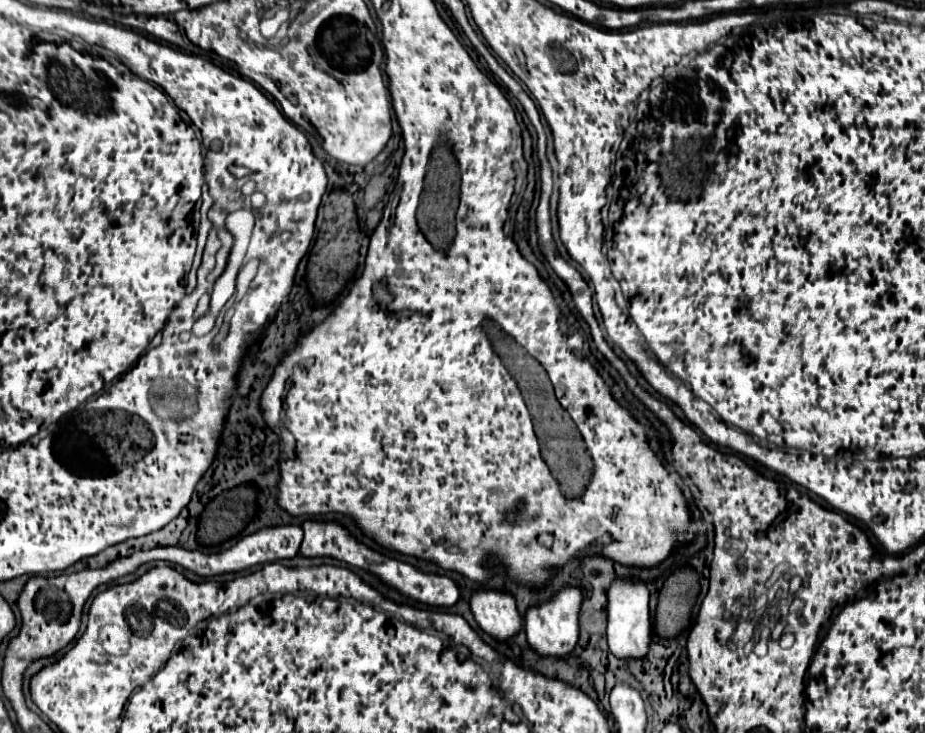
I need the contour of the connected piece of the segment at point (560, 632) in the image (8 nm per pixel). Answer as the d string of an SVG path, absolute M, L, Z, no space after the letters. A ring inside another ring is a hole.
M567 587L561 589L551 601L541 603L541 607L531 607L525 615L525 633L527 633L527 643L529 647L539 655L539 657L555 657L561 659L569 655L579 639L579 607L583 603L583 593L577 587Z

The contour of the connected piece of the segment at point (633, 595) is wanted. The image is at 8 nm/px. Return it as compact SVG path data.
M625 579L613 581L609 589L609 625L607 639L609 649L617 659L643 659L649 653L651 643L651 619L649 619L649 591L645 583L631 583Z

